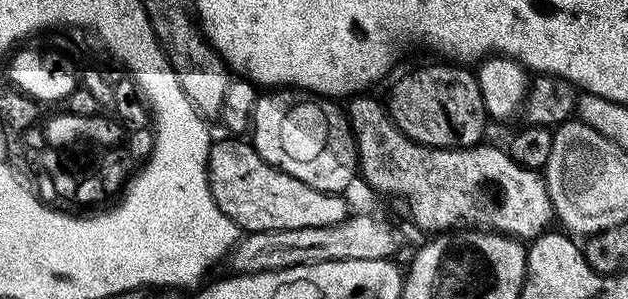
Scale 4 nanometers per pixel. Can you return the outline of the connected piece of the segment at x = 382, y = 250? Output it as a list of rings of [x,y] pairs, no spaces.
[[[351,214],[346,220],[337,222],[333,226],[305,226],[302,230],[248,232],[235,243],[229,253],[230,271],[235,274],[276,272],[282,268],[317,262],[390,260],[398,257],[399,247],[402,244],[403,236],[393,225],[386,224],[375,216]]]

